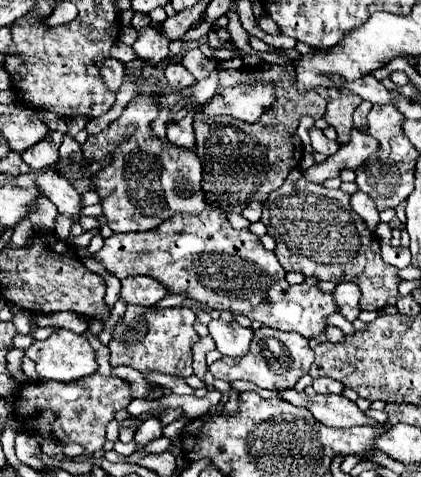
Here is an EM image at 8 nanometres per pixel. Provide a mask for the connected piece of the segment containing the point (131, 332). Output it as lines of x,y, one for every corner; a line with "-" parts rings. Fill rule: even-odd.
128,304
126,312
120,316
112,332
110,348
110,364
128,364
140,372
156,370
162,374
174,374
186,378
192,374
192,344
200,340
194,330
196,314
192,308
174,306
174,308
142,308

